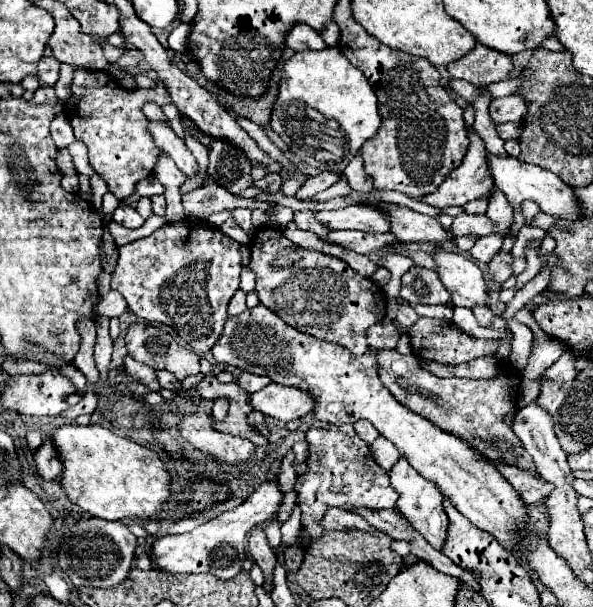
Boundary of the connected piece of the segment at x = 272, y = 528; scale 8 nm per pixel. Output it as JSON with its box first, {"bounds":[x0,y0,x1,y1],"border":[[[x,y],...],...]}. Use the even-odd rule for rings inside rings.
{"bounds":[264,518,282,554],"border":[[[274,518],[274,520],[268,522],[266,528],[264,528],[264,532],[266,532],[266,540],[268,540],[268,546],[274,548],[276,554],[278,554],[278,548],[280,548],[280,526],[282,526],[282,522]]]}

